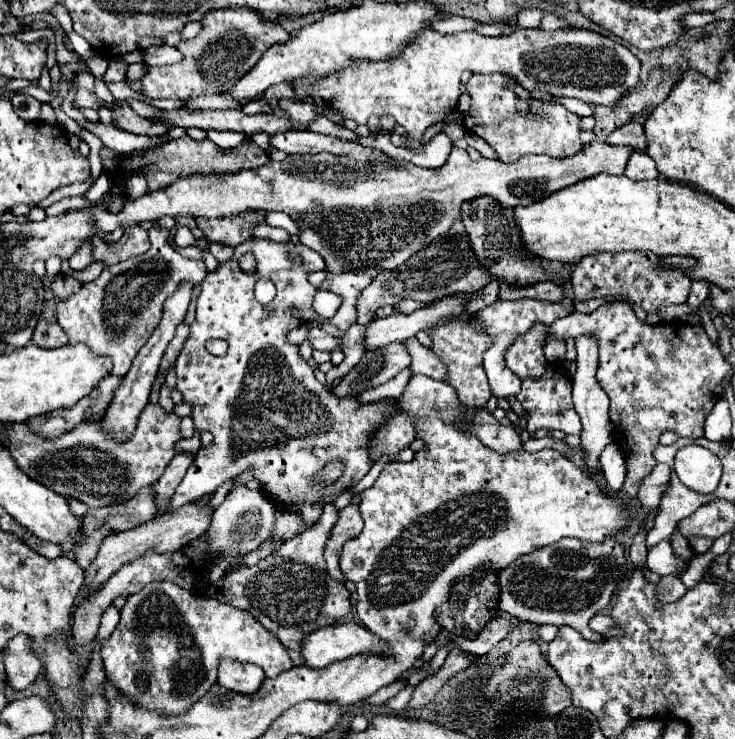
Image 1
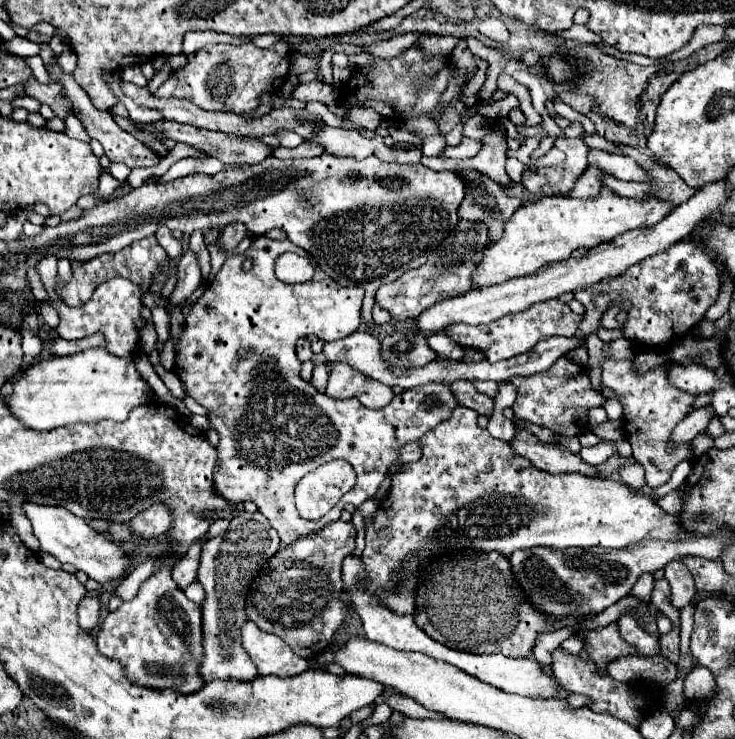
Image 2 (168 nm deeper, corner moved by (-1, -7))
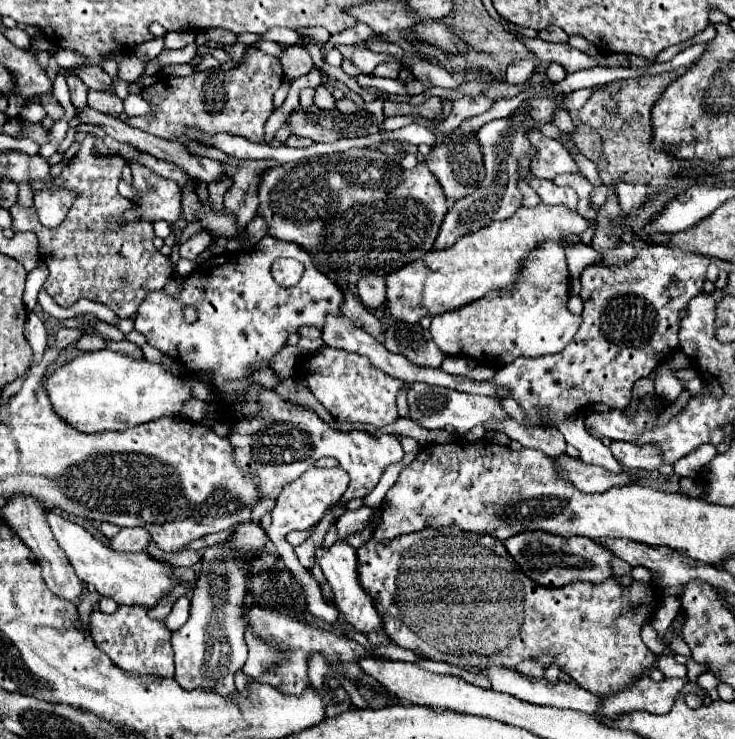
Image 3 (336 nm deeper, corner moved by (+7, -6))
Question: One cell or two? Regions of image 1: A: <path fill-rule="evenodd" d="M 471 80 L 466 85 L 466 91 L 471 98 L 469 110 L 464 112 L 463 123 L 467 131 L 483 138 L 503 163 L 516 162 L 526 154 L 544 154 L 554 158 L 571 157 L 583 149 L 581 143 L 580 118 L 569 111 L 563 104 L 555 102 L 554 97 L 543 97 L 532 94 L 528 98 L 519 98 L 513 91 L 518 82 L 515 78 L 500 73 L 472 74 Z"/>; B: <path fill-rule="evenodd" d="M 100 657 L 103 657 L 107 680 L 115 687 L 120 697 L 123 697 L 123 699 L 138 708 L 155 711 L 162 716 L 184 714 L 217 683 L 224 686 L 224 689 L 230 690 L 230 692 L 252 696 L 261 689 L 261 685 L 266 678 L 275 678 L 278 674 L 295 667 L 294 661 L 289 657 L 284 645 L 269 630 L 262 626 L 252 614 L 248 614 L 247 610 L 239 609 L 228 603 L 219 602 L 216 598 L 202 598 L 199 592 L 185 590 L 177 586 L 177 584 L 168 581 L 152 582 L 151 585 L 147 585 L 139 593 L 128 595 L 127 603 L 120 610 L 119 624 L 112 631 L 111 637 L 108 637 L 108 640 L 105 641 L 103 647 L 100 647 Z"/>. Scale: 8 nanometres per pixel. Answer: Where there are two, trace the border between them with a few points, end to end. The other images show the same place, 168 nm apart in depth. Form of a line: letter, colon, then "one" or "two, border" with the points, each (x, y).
A: one
B: two, border (266, 677), (257, 664), (225, 658), (218, 665), (218, 682)

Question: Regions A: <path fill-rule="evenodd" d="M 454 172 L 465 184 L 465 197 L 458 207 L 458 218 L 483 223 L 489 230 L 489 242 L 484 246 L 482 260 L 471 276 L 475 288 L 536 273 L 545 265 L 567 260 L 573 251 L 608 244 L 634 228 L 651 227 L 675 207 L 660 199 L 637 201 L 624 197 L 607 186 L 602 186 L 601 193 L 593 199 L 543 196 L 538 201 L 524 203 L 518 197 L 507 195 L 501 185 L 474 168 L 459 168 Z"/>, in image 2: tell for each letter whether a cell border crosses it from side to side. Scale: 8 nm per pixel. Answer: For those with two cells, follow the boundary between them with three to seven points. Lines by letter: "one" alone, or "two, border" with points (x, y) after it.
A: two, border (523, 202), (502, 225), (501, 235), (495, 240), (489, 241)

